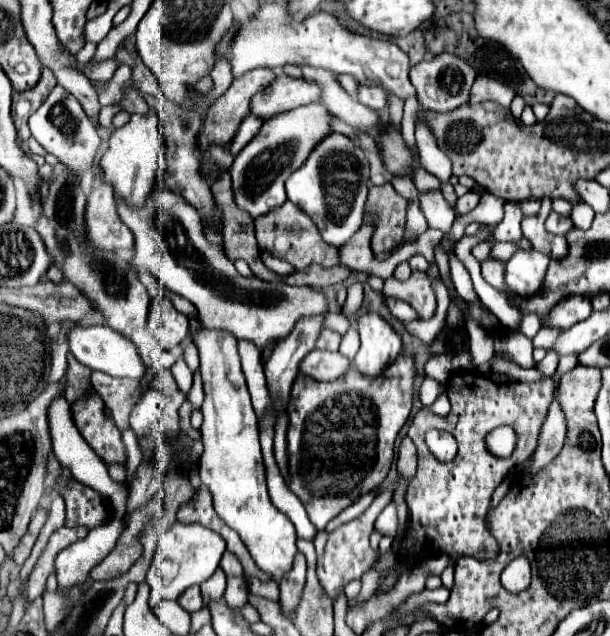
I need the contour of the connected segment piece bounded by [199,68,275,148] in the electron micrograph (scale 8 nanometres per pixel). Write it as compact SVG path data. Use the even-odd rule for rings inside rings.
M255 68L241 78L235 78L229 90L209 110L205 128L199 134L199 146L207 148L211 144L231 142L239 122L249 114L249 102L253 94L273 82L273 78L275 72L271 68Z

